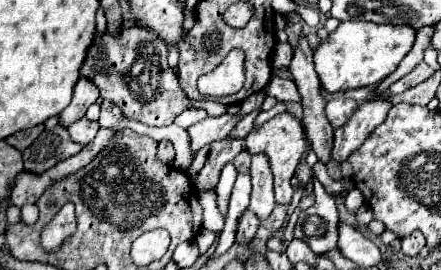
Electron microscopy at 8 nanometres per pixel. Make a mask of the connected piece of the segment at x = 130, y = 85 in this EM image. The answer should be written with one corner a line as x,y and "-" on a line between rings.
122,25
118,37
108,31
96,31
94,41
90,43
80,67
80,75
100,89
102,99
116,103
126,117
136,119
144,125
170,125
188,107
203,108
212,117
219,117
228,109
228,105
216,101
188,101
178,85
178,77
172,73
166,61
164,41
150,33
150,29
136,25

